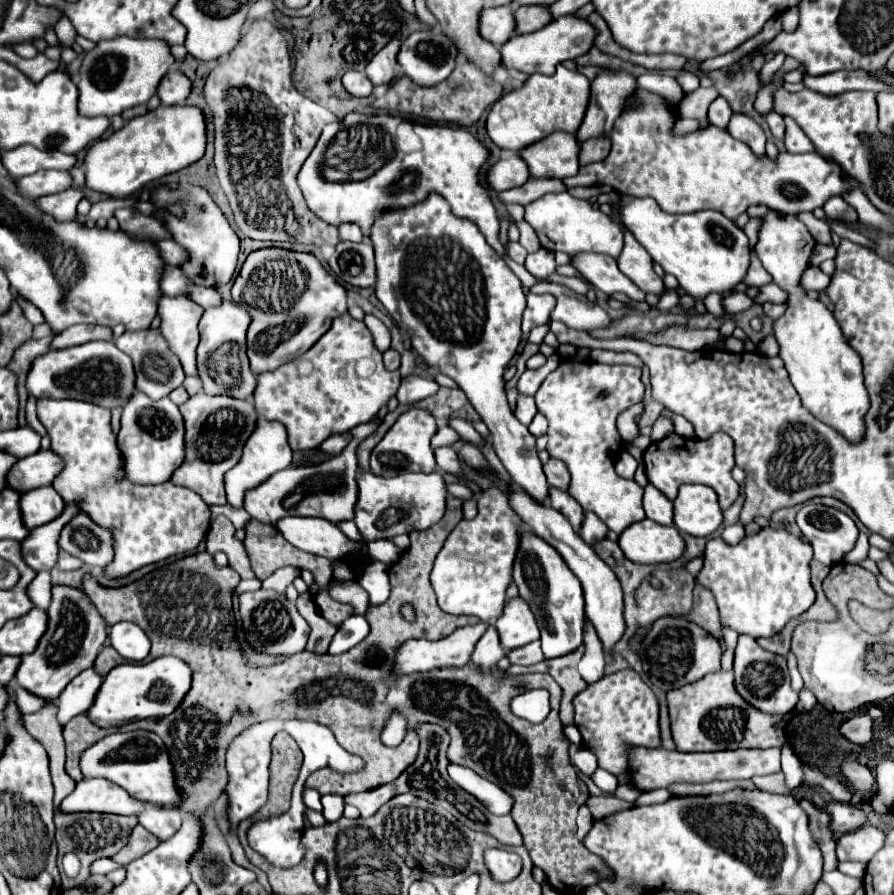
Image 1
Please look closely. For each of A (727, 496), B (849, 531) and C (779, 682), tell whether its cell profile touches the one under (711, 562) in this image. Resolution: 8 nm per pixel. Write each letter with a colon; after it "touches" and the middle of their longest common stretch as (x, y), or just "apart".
A: apart
B: touches (813, 550)
C: touches (748, 635)

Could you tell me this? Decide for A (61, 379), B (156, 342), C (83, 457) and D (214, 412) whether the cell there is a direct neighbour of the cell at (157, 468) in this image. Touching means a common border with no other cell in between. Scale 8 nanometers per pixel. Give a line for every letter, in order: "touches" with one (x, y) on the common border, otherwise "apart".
A: touches (129, 399)
B: touches (151, 397)
C: touches (125, 471)
D: touches (184, 441)

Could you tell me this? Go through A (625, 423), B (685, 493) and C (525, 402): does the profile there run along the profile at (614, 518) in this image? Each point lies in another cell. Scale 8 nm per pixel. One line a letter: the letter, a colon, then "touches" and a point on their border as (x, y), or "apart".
A: touches (618, 416)
B: apart
C: touches (535, 403)

